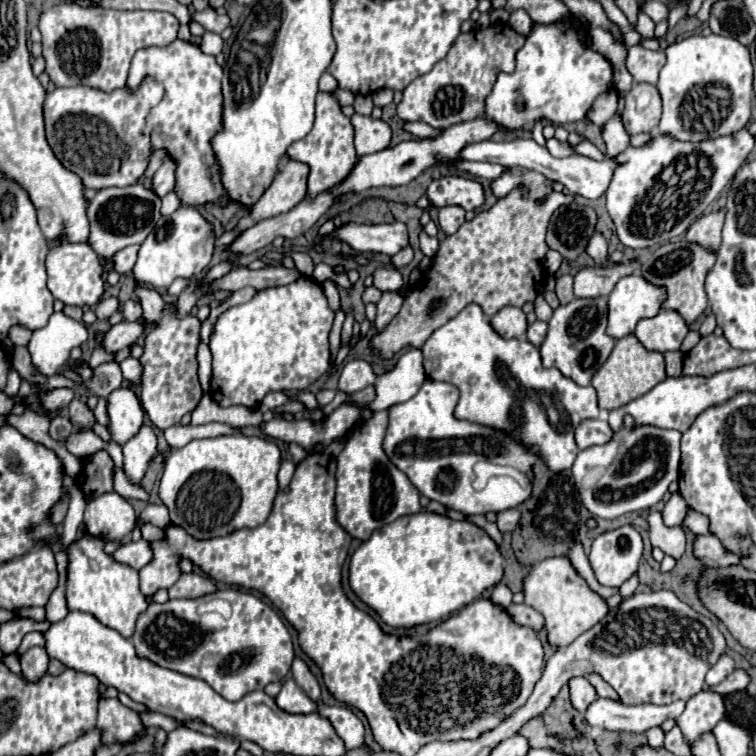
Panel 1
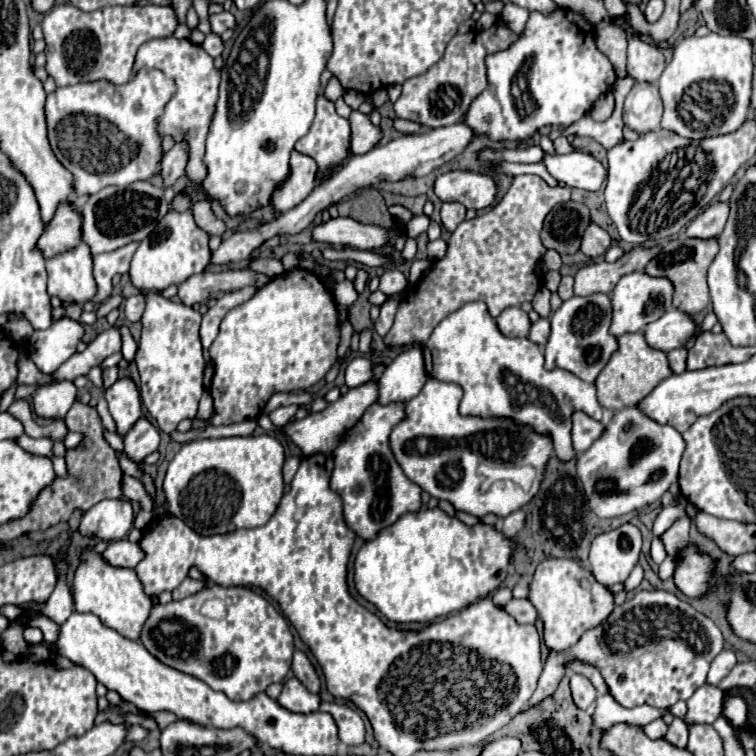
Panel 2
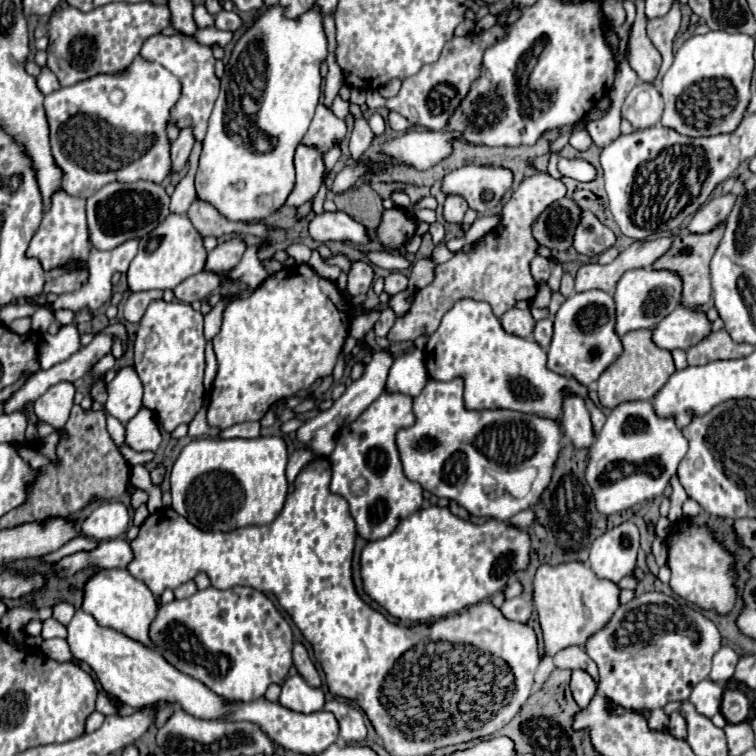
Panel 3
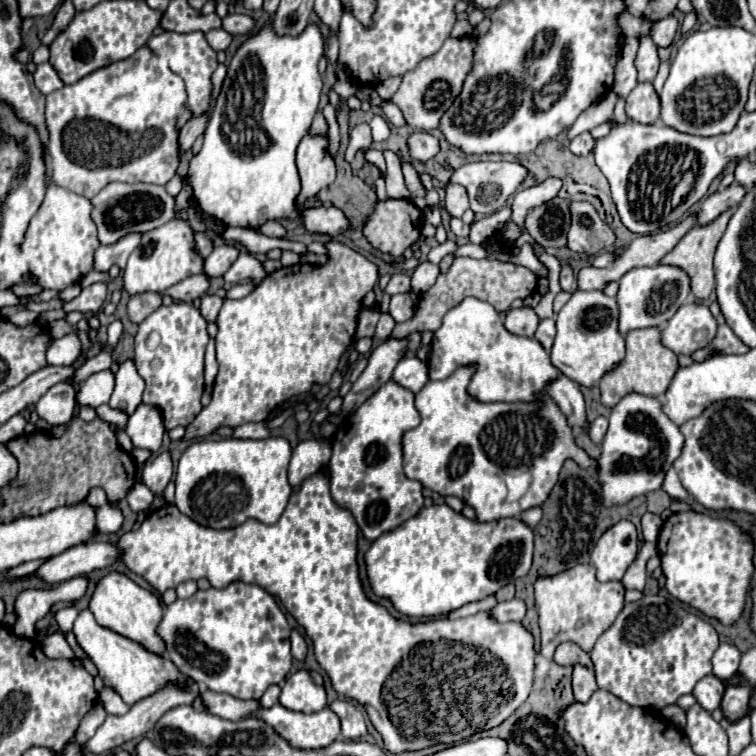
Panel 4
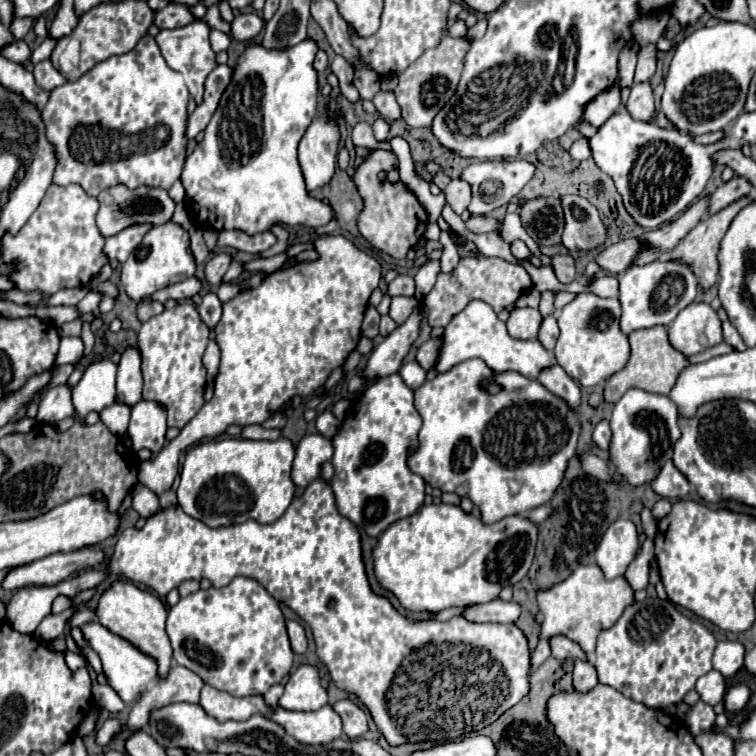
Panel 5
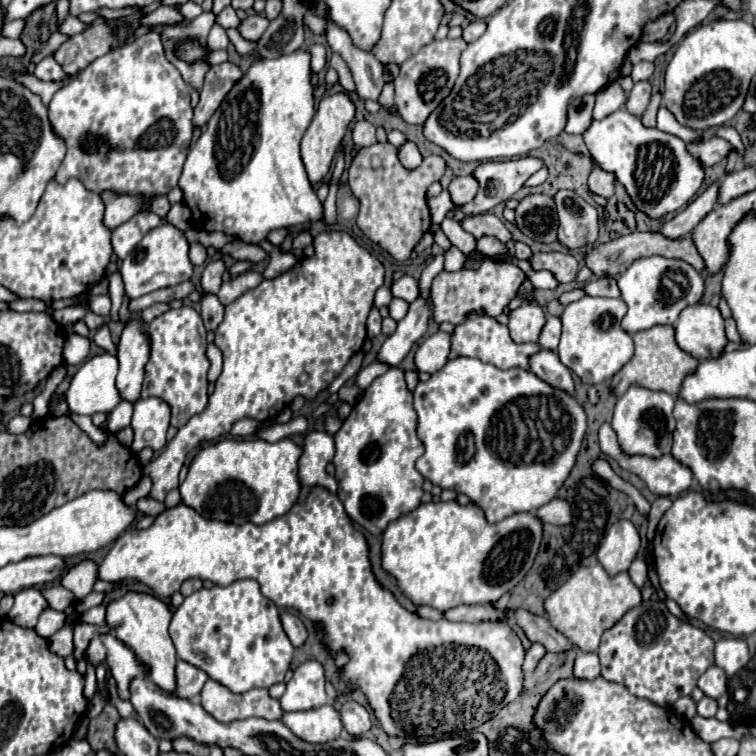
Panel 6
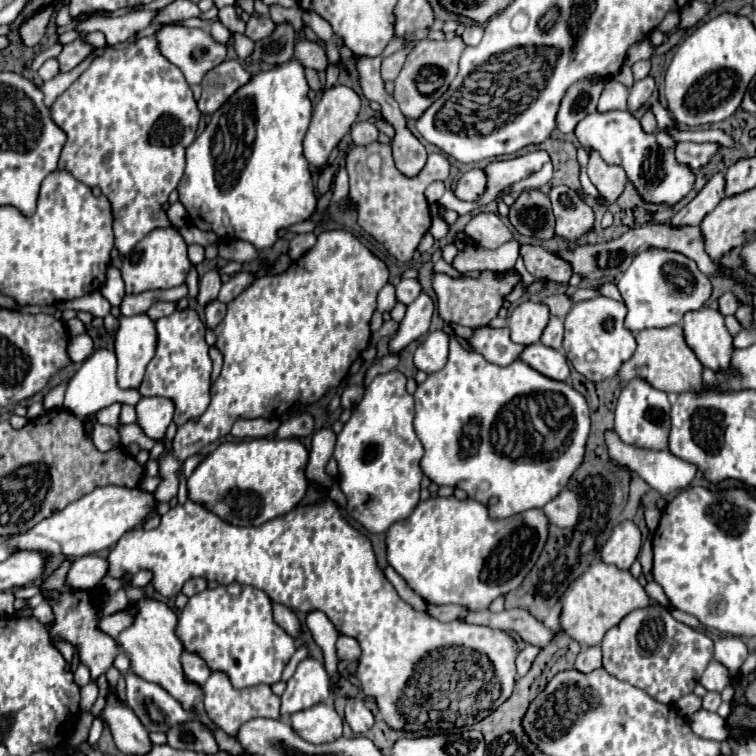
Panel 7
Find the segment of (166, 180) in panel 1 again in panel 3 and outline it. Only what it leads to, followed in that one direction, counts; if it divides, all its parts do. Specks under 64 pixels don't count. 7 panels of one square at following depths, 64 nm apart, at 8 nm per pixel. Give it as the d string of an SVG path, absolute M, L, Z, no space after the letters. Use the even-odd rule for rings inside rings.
M182 128L180 136L172 142L172 168L174 168L174 172L184 168L184 164L186 164L186 160L190 156L192 144L194 144L192 128Z

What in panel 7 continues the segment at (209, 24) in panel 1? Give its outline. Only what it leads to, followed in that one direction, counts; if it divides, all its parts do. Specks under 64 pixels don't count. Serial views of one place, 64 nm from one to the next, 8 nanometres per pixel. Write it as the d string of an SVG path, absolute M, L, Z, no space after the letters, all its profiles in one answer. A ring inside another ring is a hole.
M254 14L246 22L246 36L250 36L252 40L262 40L262 38L270 36L274 32L274 28L276 28L276 24L270 18L264 18L264 16Z

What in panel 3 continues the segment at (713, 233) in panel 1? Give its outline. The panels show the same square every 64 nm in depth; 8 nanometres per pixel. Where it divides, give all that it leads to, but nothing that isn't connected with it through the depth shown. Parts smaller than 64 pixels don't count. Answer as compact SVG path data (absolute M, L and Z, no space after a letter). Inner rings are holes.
M724 194L708 200L690 220L688 232L708 232L726 220L736 202L736 194Z

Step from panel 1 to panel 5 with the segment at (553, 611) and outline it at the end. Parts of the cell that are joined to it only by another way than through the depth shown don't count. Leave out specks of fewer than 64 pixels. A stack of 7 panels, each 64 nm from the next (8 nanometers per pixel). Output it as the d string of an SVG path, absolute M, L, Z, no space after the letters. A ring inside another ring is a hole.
M588 564L588 566L576 568L576 572L572 572L572 576L568 580L556 584L556 588L550 588L548 592L540 592L540 596L538 596L540 614L544 616L544 620L542 620L540 642L530 656L530 668L536 670L548 658L548 638L556 636L556 634L562 634L562 636L574 640L576 644L580 644L580 648L588 656L592 656L592 652L596 650L598 634L602 630L610 628L622 616L624 608L634 602L636 602L634 590L624 576L620 576L616 580L606 580L598 564Z

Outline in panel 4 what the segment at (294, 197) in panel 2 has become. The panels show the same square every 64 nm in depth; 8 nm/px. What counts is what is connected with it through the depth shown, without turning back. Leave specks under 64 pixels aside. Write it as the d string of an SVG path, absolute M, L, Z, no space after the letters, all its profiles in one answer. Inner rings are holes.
M306 134L298 146L296 164L302 180L300 204L330 186L336 178L336 164L328 146L330 138L326 134Z

